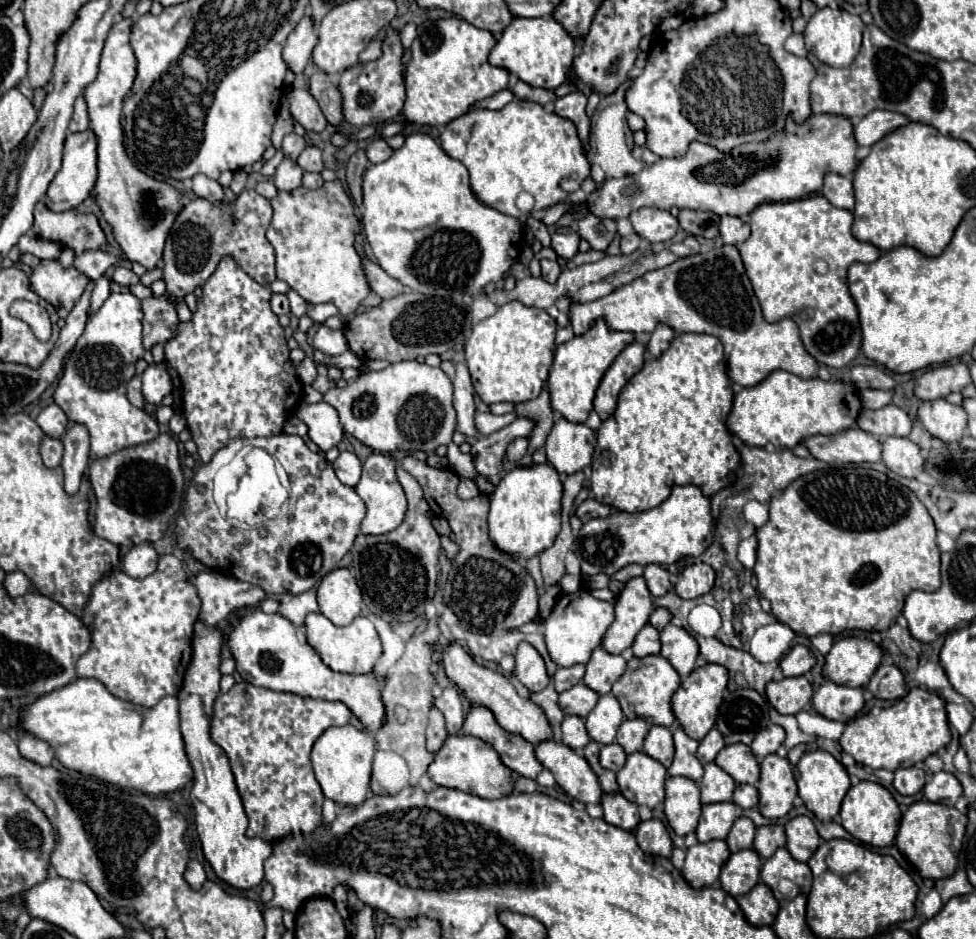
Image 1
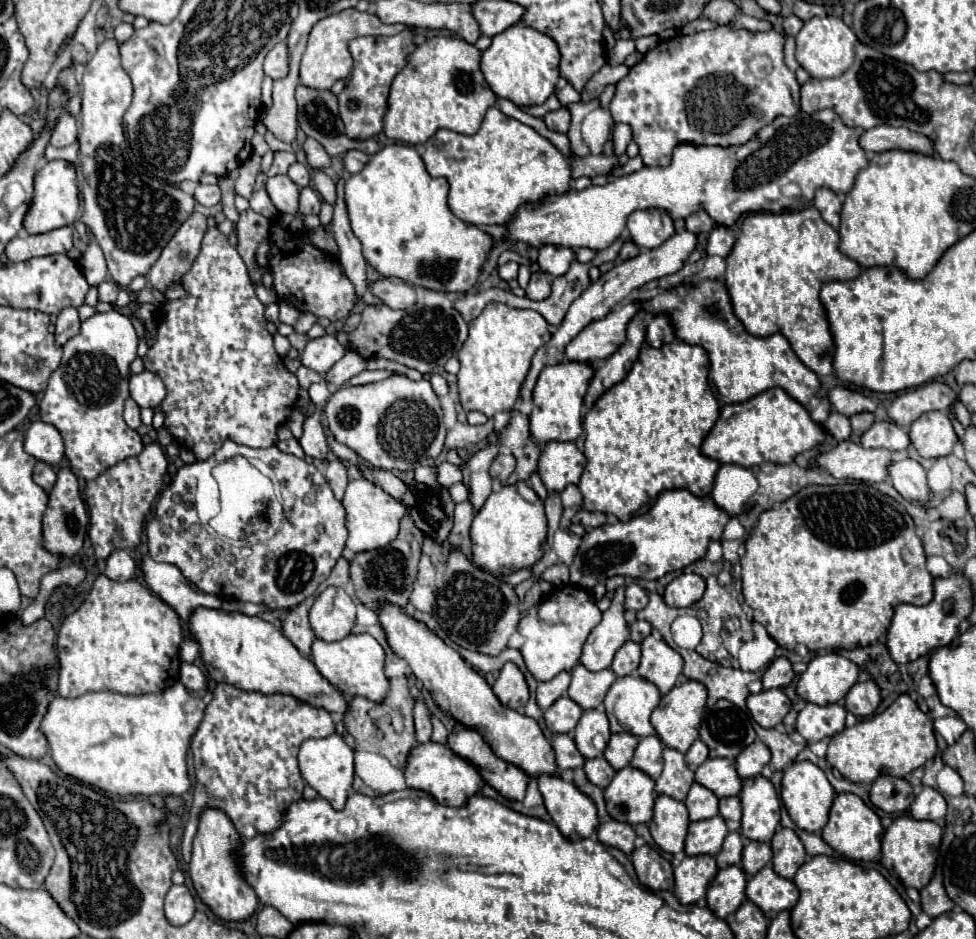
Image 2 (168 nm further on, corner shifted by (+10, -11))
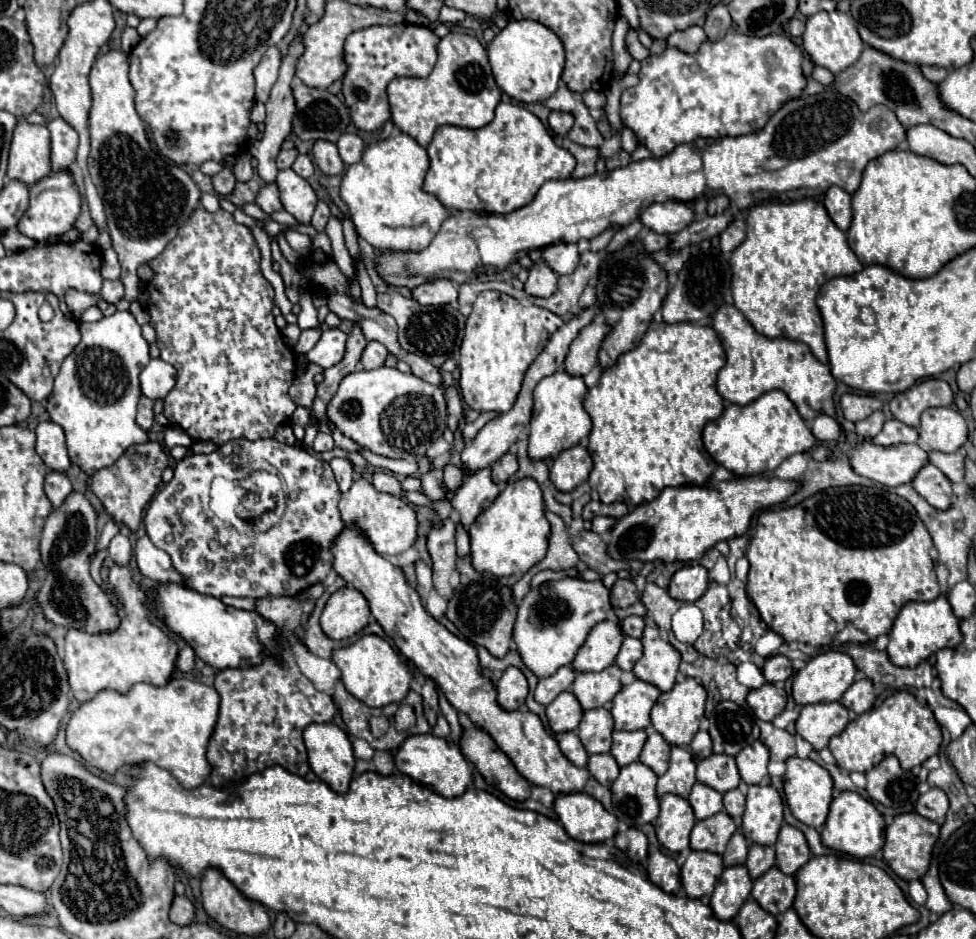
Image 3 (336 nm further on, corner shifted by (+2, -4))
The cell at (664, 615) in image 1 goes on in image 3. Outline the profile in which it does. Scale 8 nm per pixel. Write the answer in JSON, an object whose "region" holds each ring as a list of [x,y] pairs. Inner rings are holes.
{"region":[[[631,615],[631,617],[625,617],[621,623],[621,633],[623,635],[629,635],[629,637],[641,637],[641,633],[643,633],[643,625],[645,625],[645,621],[643,621],[643,617],[637,617],[637,615]]]}

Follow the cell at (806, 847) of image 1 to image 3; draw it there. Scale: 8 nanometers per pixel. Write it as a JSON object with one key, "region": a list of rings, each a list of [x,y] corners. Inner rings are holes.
{"region":[[[791,825],[781,827],[775,851],[777,851],[777,867],[787,875],[795,875],[811,859],[805,835]]]}

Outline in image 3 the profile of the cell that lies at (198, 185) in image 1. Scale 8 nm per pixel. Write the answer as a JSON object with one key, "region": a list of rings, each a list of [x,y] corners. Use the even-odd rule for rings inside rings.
{"region":[[[223,167],[215,177],[213,177],[213,189],[215,189],[215,193],[217,195],[221,195],[221,197],[225,197],[225,195],[229,195],[233,189],[235,189],[235,177],[233,177],[233,173],[231,173],[231,169],[229,167]]]}

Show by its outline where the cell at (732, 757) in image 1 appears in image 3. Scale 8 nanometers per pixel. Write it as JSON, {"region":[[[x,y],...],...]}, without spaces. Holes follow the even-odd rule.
{"region":[[[709,755],[697,763],[697,781],[719,793],[727,793],[741,783],[741,777],[733,757]]]}

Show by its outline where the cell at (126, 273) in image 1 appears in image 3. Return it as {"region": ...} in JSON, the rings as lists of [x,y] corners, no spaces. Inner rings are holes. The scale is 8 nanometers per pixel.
{"region":[[[103,281],[103,289],[101,289],[101,299],[107,303],[119,303],[123,299],[123,283],[117,281]]]}

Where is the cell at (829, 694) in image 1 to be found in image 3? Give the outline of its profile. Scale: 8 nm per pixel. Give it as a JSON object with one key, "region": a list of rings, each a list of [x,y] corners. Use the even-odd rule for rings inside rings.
{"region":[[[841,703],[805,705],[797,719],[797,733],[809,741],[815,751],[821,751],[833,735],[839,735],[845,729],[847,723],[847,709]]]}

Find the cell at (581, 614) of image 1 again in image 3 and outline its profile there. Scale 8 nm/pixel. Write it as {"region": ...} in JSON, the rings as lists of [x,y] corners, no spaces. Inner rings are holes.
{"region":[[[563,577],[559,581],[547,581],[541,587],[531,587],[517,609],[513,627],[513,641],[523,663],[539,679],[553,675],[563,665],[571,665],[589,631],[607,619],[609,609],[609,589],[601,579],[591,583],[581,577]]]}

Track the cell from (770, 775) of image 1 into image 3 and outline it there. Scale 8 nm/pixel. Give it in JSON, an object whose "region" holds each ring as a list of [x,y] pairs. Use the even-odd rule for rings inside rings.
{"region":[[[751,785],[741,831],[747,841],[757,845],[773,845],[783,825],[783,801],[771,785]]]}

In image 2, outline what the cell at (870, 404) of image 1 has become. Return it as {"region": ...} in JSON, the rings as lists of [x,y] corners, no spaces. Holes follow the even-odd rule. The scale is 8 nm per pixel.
{"region":[[[859,412],[859,414],[853,414],[851,416],[851,426],[853,426],[853,434],[859,436],[861,432],[865,432],[871,424],[873,424],[875,416],[871,412]]]}

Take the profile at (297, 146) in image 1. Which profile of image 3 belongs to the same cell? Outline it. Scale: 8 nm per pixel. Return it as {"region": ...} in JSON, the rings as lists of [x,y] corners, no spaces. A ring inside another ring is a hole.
{"region":[[[283,149],[281,153],[279,153],[279,157],[277,157],[277,167],[279,169],[289,169],[291,165],[293,165],[293,161],[295,161],[295,157],[297,157],[299,153],[297,153],[297,149]]]}

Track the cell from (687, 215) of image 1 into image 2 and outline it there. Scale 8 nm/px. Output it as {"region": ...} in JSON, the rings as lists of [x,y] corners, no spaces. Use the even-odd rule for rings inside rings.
{"region":[[[695,212],[691,216],[685,218],[685,230],[693,232],[693,234],[705,234],[705,232],[711,232],[713,228],[713,220],[707,216],[707,212]]]}

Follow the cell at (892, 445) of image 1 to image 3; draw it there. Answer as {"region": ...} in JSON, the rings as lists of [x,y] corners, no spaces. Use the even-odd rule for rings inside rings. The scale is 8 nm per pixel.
{"region":[[[927,463],[915,477],[913,489],[927,499],[927,503],[939,511],[947,511],[953,505],[951,481],[931,463]]]}

